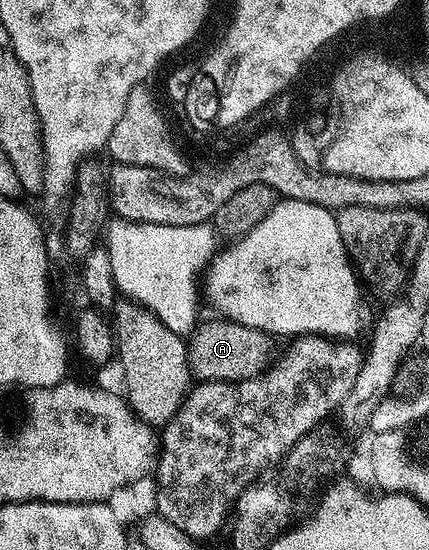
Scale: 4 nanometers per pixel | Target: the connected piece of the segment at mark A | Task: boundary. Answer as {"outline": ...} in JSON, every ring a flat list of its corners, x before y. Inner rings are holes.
{"outline":[[226,318,214,319,207,320,204,324,203,321,196,323,185,340,187,366,196,381,216,380,236,384,259,376,264,368,272,363,271,343,273,340,268,333,249,326,241,326]]}

